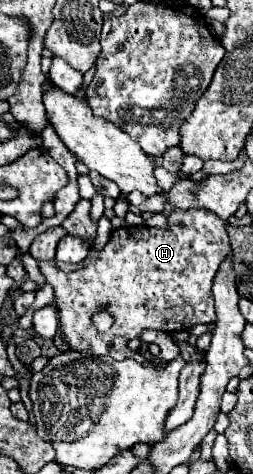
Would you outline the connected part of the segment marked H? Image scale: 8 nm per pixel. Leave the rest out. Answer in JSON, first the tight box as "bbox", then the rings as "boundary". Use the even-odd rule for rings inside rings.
{"bbox":[39,208,229,360],"boundary":[[[203,208],[175,210],[167,218],[167,230],[147,228],[147,226],[123,226],[111,232],[109,242],[99,254],[97,262],[75,270],[63,272],[55,266],[55,260],[39,260],[39,270],[45,280],[55,288],[55,300],[59,306],[59,330],[63,342],[73,350],[91,352],[93,356],[111,356],[113,360],[123,360],[125,356],[137,356],[127,348],[127,340],[137,338],[143,328],[155,328],[163,332],[191,330],[197,324],[207,324],[215,320],[211,282],[213,276],[229,252],[229,236],[225,222]],[[99,306],[107,306],[115,316],[115,324],[109,332],[95,332],[91,328],[91,316]]]}

